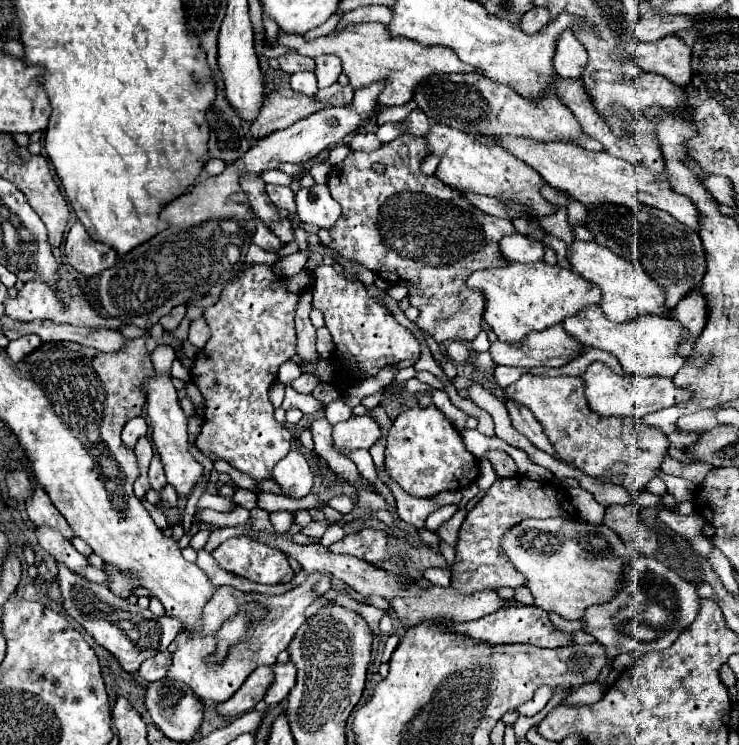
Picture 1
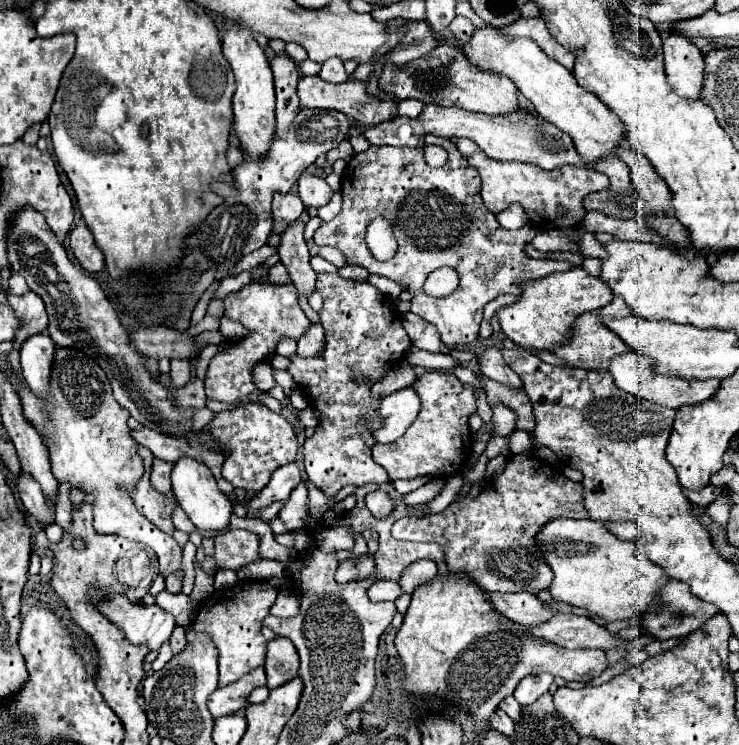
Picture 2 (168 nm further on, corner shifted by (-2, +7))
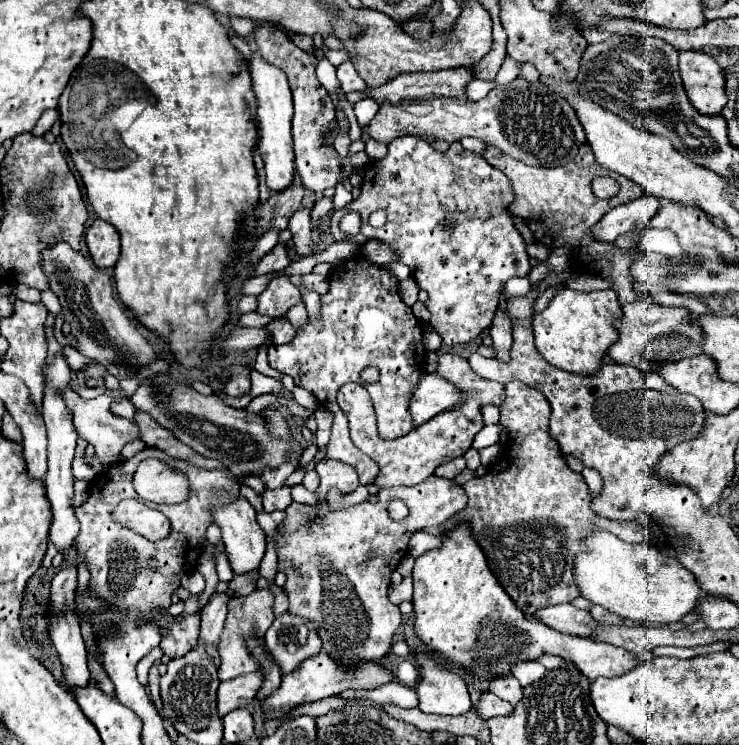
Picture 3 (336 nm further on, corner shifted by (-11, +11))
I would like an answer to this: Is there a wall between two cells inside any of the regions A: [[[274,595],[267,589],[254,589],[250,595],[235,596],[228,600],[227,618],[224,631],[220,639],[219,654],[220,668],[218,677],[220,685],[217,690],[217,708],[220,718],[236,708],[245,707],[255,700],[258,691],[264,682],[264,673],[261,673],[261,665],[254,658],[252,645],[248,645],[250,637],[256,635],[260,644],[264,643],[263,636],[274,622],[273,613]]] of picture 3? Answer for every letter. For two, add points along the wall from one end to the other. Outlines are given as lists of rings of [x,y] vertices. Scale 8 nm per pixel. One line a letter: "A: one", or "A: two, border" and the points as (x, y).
A: two, border (260, 670), (239, 674), (221, 682)

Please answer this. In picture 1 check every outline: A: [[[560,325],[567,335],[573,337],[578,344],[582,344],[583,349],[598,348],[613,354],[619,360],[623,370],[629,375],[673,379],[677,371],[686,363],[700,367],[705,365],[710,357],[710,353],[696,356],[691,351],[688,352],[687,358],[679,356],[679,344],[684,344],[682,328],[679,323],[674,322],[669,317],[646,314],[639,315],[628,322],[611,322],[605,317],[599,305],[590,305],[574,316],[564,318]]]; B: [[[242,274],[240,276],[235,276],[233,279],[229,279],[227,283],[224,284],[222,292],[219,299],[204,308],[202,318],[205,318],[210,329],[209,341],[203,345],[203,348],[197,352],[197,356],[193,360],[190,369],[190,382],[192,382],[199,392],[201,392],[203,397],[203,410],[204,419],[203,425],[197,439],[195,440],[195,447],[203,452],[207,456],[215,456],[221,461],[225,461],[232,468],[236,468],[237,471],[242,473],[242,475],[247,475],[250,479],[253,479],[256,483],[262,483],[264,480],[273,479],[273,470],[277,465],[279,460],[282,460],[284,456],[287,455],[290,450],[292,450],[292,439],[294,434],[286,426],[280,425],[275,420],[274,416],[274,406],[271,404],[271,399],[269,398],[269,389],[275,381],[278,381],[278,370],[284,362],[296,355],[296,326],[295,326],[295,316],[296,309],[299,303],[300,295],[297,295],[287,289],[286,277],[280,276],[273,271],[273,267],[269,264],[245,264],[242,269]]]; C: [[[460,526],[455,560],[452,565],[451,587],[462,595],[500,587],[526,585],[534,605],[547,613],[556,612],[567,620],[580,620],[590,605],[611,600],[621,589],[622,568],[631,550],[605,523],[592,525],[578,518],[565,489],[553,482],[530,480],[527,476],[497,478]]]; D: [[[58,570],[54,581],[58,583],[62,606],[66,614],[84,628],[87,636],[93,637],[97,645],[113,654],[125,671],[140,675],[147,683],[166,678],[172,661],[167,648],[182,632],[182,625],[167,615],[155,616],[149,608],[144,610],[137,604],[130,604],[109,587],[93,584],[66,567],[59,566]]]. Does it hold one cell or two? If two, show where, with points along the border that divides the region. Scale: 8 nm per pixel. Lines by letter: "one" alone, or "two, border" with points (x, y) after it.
A: one
B: one
C: two, border (578, 518), (526, 517), (500, 535), (498, 549), (526, 584)
D: two, border (166, 651), (161, 651), (149, 657), (137, 669), (137, 673)

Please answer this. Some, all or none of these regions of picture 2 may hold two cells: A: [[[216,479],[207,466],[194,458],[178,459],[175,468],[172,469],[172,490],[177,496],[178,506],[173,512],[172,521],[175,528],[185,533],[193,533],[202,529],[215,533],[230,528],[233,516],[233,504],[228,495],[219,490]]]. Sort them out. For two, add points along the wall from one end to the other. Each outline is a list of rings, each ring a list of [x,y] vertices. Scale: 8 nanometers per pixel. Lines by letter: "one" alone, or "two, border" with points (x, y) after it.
A: two, border (178, 506), (187, 517), (199, 529)

